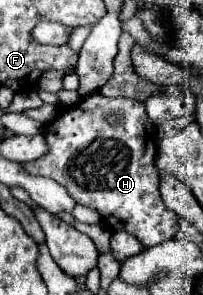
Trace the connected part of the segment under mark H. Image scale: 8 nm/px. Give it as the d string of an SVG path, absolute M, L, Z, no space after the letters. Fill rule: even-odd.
M93 94L83 98L71 108L63 108L53 122L43 128L49 152L37 162L27 162L23 168L33 176L47 176L57 180L67 188L69 196L83 206L97 208L107 222L109 230L125 230L141 238L141 242L151 248L163 240L171 240L179 232L179 216L165 208L159 198L159 178L153 166L157 152L157 128L145 112L145 104L129 98L105 98L103 94ZM109 116L117 116L115 124L109 122Z

